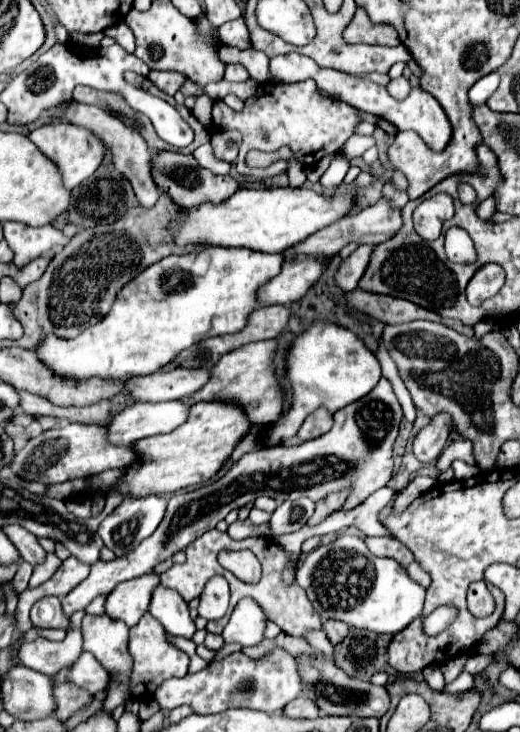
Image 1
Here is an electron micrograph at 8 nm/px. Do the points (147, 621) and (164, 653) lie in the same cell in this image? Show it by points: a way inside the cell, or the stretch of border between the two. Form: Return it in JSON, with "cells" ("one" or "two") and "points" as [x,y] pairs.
{"cells":"one","points":[[151,638]]}

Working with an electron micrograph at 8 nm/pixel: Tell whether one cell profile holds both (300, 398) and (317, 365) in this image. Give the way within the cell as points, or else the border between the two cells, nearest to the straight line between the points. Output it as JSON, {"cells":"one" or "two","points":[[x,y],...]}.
{"cells":"one","points":[[312,384]]}

